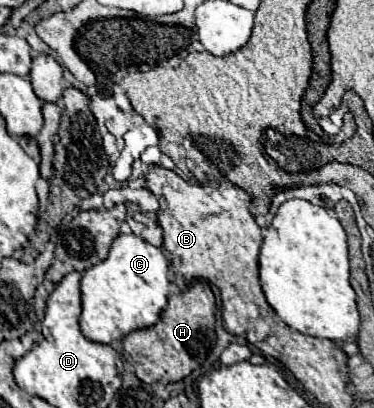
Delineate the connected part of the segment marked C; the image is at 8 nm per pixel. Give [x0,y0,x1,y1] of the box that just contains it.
[80,233,177,343]

